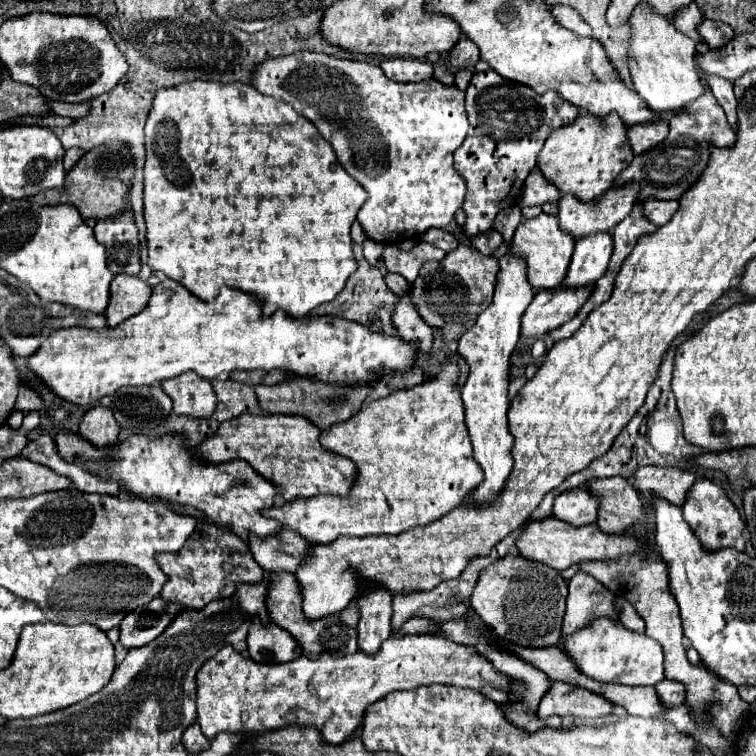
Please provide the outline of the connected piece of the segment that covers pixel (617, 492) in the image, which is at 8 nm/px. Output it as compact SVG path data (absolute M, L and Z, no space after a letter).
M623 476L593 480L587 488L601 500L597 526L605 534L625 534L637 522L645 522L643 500Z

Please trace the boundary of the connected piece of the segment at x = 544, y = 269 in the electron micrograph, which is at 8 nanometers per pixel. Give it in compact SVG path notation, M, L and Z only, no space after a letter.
M539 214L531 220L523 220L517 226L515 236L507 246L509 246L509 254L525 260L527 280L535 290L539 290L539 288L557 288L557 284L561 284L569 266L569 256L573 254L573 244L575 244L573 236L561 232L557 224L557 216Z

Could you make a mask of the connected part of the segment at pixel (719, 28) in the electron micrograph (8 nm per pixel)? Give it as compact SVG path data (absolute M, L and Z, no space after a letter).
M703 20L701 24L697 24L697 32L707 48L721 48L721 44L727 44L735 36L735 32L727 24L715 20Z

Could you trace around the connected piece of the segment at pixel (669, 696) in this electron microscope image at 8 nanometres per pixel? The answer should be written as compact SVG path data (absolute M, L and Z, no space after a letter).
M663 680L657 684L657 694L661 696L661 702L665 706L679 706L685 702L685 684L675 682L675 680Z

